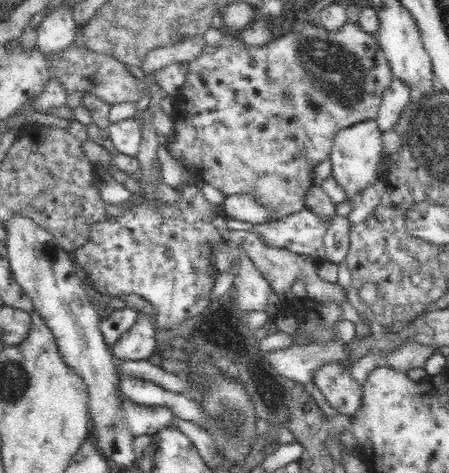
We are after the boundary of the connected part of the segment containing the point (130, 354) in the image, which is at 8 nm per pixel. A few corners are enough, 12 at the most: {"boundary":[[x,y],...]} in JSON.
{"boundary":[[151,318],[130,329],[116,344],[116,360],[150,360],[156,354]]}

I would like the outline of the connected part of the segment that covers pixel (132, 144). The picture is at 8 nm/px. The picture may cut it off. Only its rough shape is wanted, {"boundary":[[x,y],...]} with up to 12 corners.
{"boundary":[[136,118],[109,126],[114,151],[138,157],[142,127]]}

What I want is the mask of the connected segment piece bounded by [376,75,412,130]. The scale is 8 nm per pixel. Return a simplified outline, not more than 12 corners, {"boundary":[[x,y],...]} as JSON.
{"boundary":[[393,75],[384,89],[376,121],[394,129],[412,85]]}

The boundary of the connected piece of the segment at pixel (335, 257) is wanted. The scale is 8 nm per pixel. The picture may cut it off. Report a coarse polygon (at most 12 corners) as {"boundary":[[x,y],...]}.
{"boundary":[[335,213],[324,236],[326,259],[342,266],[350,252],[350,218]]}

